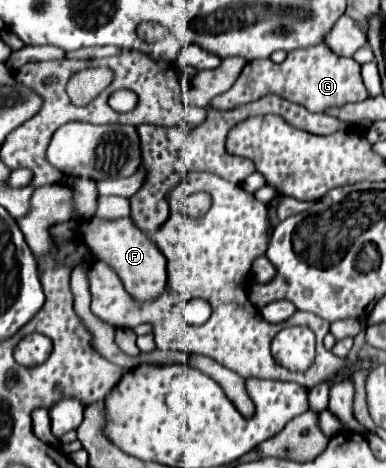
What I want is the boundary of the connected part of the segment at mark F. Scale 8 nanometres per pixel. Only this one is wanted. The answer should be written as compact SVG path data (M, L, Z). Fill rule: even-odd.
M91 218L81 226L81 236L91 248L91 252L107 262L121 278L125 290L137 302L149 302L159 298L167 288L167 258L161 256L161 250L133 224L131 218L119 220L101 220Z

